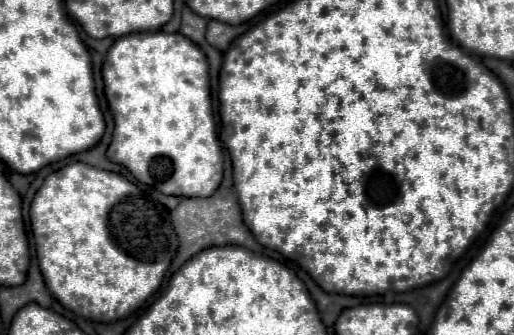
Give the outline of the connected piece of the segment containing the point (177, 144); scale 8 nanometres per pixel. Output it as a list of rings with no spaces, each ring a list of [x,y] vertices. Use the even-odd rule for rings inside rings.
[[[137,32],[115,40],[103,64],[103,82],[109,108],[115,116],[113,140],[107,158],[125,166],[147,186],[171,196],[211,196],[223,180],[223,150],[217,140],[209,94],[205,54],[183,34]]]

